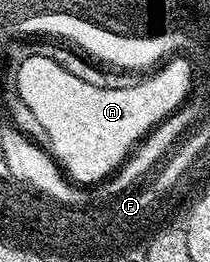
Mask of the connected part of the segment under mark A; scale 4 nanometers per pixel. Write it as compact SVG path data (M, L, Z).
M29 57L21 62L17 70L16 84L25 106L33 110L37 122L41 122L43 132L49 134L49 152L59 168L76 185L91 186L110 177L128 159L132 149L148 135L147 124L166 114L171 103L185 93L187 70L191 65L190 59L171 58L155 70L160 72L152 71L152 76L148 75L137 86L129 86L125 90L105 90L101 86L89 86L89 82L81 82L81 78L69 74L69 70L57 66L53 58Z

